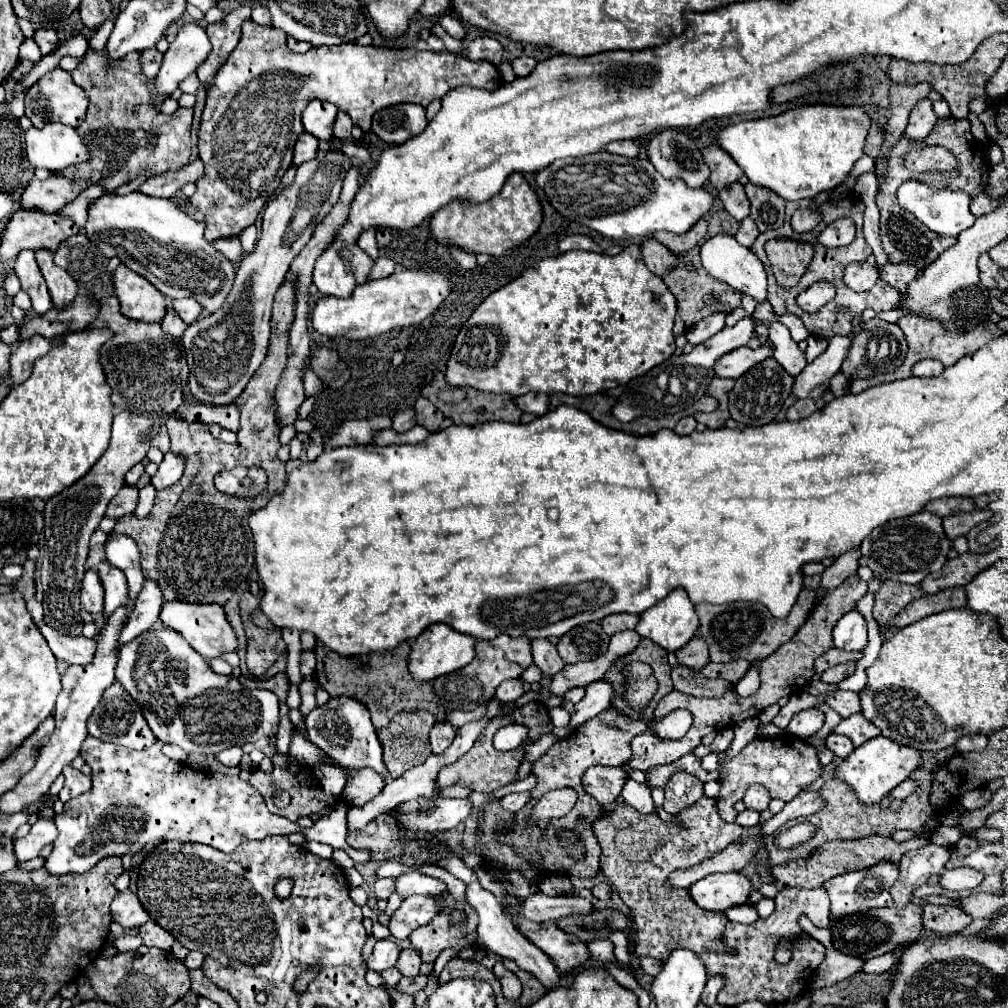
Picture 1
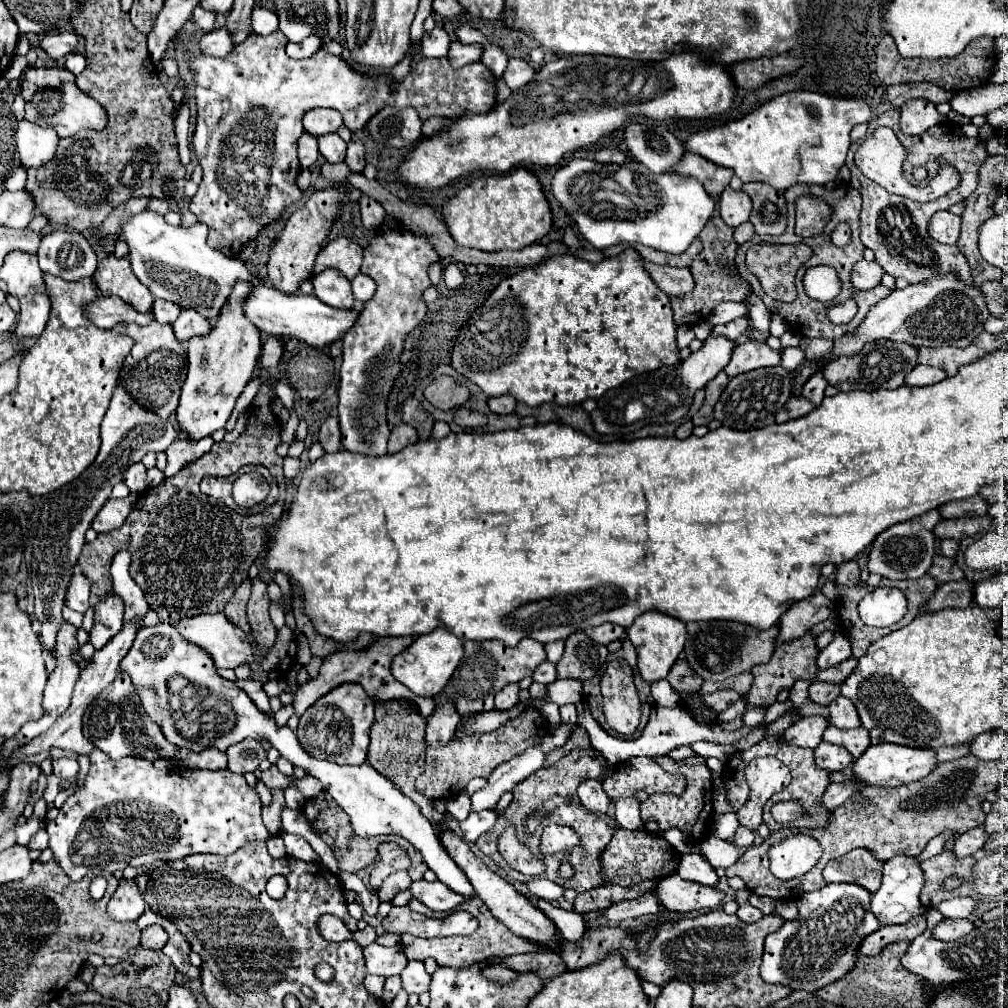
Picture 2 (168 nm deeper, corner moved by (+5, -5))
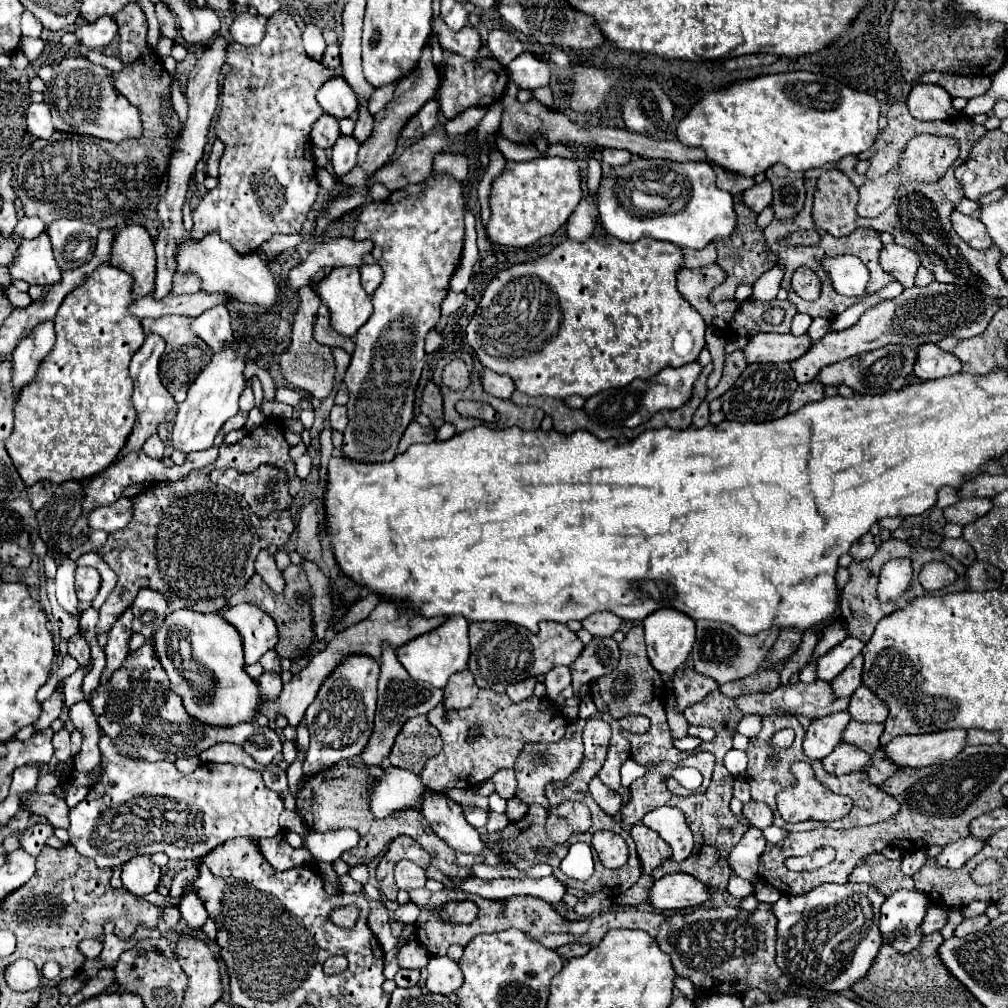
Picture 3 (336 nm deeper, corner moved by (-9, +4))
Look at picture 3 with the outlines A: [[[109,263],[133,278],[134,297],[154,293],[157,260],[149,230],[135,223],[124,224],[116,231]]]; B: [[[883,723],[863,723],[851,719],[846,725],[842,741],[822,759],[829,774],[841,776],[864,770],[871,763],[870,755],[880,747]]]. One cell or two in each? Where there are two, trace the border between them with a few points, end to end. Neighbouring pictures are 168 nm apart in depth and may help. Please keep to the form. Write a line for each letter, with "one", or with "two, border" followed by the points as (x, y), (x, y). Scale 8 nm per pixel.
A: one
B: two, border (842, 741), (848, 741), (860, 747), (869, 755)

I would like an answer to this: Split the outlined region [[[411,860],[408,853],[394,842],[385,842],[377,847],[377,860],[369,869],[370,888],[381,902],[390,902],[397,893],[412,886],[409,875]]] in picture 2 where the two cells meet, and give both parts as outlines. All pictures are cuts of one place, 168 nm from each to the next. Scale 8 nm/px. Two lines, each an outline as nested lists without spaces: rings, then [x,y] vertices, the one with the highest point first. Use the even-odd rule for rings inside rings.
[[[385,842],[377,847],[377,860],[369,869],[370,888],[377,892],[384,878],[400,870],[409,870],[411,860],[408,853],[394,842]]]
[[[400,870],[384,878],[380,889],[376,892],[381,902],[390,902],[397,893],[406,891],[412,886],[409,870]]]

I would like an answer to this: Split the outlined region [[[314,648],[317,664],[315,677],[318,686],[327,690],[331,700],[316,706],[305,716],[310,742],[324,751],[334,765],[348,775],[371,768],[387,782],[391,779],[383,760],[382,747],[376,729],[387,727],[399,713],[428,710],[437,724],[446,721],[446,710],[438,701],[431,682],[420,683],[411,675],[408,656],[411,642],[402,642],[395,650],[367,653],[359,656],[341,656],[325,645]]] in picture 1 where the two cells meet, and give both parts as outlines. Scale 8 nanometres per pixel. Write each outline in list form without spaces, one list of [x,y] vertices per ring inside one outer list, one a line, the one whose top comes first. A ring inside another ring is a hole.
[[[410,641],[402,642],[395,650],[351,657],[332,652],[325,645],[316,645],[314,653],[317,664],[314,675],[318,686],[327,690],[331,699],[345,696],[364,704],[376,729],[387,727],[396,714],[420,709],[428,710],[435,717],[437,724],[446,721],[446,710],[438,701],[432,683],[420,683],[411,675],[408,668],[408,656],[412,647]]]
[[[342,696],[333,698],[327,704],[316,706],[305,716],[305,726],[310,742],[324,751],[334,765],[343,769],[348,775],[359,770],[371,768],[387,782],[391,779],[383,760],[382,747],[373,726],[367,707],[358,700]]]

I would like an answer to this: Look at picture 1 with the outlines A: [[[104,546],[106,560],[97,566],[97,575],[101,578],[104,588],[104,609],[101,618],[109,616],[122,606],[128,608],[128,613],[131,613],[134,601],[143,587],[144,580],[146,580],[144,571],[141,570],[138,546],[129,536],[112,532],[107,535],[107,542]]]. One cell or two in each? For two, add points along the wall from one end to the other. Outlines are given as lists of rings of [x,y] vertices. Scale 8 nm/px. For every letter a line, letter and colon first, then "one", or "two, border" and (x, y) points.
A: two, border (106, 559), (123, 572), (127, 583), (127, 596), (133, 601)

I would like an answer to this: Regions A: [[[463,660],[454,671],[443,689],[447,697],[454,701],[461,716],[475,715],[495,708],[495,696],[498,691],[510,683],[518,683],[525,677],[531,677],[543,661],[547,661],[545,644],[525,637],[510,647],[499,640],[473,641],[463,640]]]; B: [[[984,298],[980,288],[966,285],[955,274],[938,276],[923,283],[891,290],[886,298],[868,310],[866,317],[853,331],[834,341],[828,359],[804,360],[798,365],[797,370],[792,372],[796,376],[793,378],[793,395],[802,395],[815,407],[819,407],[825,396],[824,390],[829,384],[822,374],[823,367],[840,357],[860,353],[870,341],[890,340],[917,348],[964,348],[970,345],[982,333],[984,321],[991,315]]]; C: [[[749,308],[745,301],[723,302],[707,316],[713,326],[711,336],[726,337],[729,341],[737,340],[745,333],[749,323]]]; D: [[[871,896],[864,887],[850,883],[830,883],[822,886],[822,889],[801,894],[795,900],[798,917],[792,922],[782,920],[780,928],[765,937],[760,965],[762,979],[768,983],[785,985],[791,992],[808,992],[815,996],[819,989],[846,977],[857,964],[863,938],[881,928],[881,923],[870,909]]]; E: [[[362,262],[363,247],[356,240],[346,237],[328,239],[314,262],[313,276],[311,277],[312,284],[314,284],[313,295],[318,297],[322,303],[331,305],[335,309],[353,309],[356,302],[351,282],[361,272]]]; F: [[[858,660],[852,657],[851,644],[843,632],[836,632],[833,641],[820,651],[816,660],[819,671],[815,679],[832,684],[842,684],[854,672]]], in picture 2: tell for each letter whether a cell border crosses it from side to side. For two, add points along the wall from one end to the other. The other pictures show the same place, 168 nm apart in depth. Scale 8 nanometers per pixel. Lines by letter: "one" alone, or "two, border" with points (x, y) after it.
A: one
B: two, border (821, 370), (815, 371), (803, 383), (800, 390), (801, 394)
C: two, border (747, 316), (740, 316), (713, 326)
D: one
E: two, border (313, 276), (325, 268), (334, 268), (350, 282)
F: two, border (851, 657), (835, 664), (819, 670)

